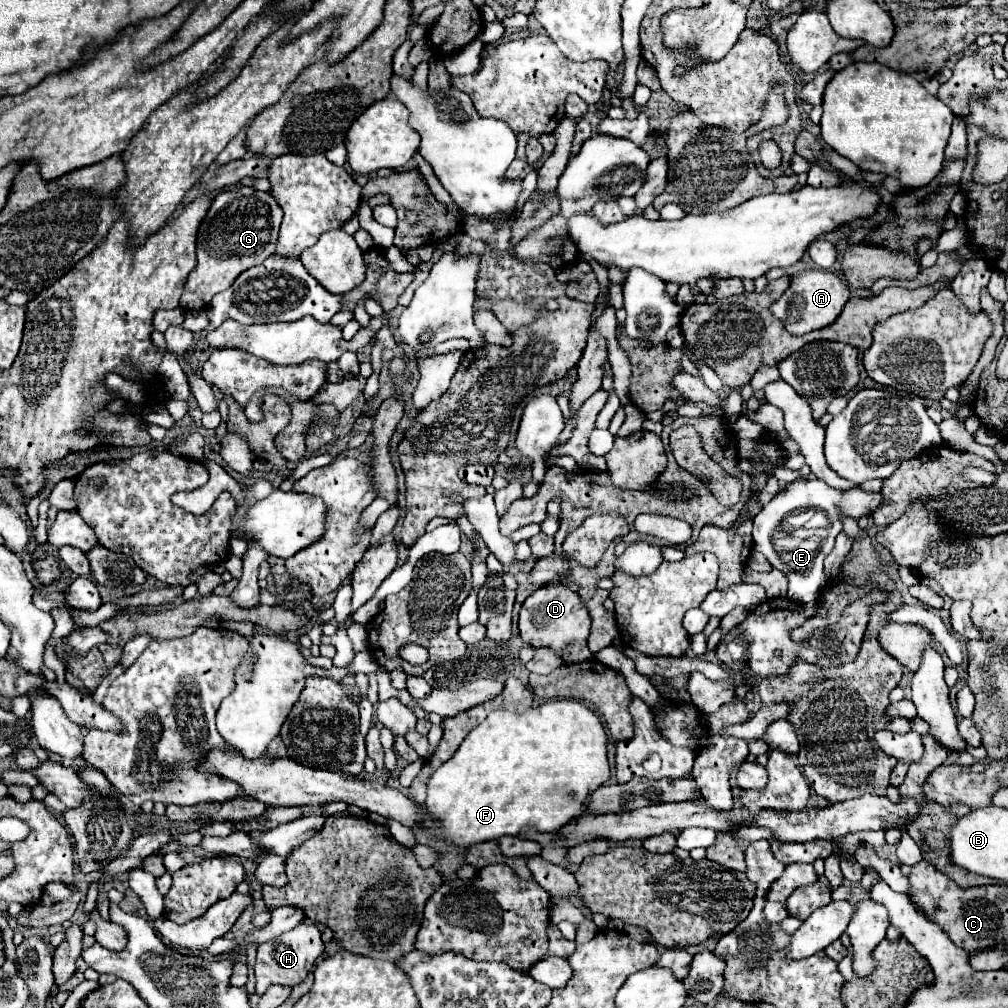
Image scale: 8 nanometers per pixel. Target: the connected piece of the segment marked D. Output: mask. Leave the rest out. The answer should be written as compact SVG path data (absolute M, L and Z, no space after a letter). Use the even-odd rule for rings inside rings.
M549 584L535 590L523 602L523 608L519 614L519 632L523 642L527 642L533 648L541 648L541 646L553 648L567 664L593 658L591 650L587 648L589 626L591 626L591 618L581 598L561 584Z

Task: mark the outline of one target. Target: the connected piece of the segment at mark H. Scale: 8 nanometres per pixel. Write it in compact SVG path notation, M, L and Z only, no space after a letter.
M301 922L293 930L281 934L279 938L273 938L273 942L261 944L257 948L257 962L255 962L257 994L263 994L273 984L283 984L289 988L301 984L309 976L313 964L321 954L323 954L323 940L319 928L313 922Z

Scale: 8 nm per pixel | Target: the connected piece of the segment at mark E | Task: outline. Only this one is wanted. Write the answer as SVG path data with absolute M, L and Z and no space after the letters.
M817 478L795 480L787 484L785 490L777 492L773 500L761 508L761 512L753 518L753 544L755 550L761 552L769 564L781 570L787 580L787 598L793 602L811 602L817 600L827 584L823 574L823 558L833 550L835 536L843 530L841 520L837 516L837 508L843 514L859 518L881 504L881 494L869 494L861 488L853 488L847 494L839 494L825 482Z

